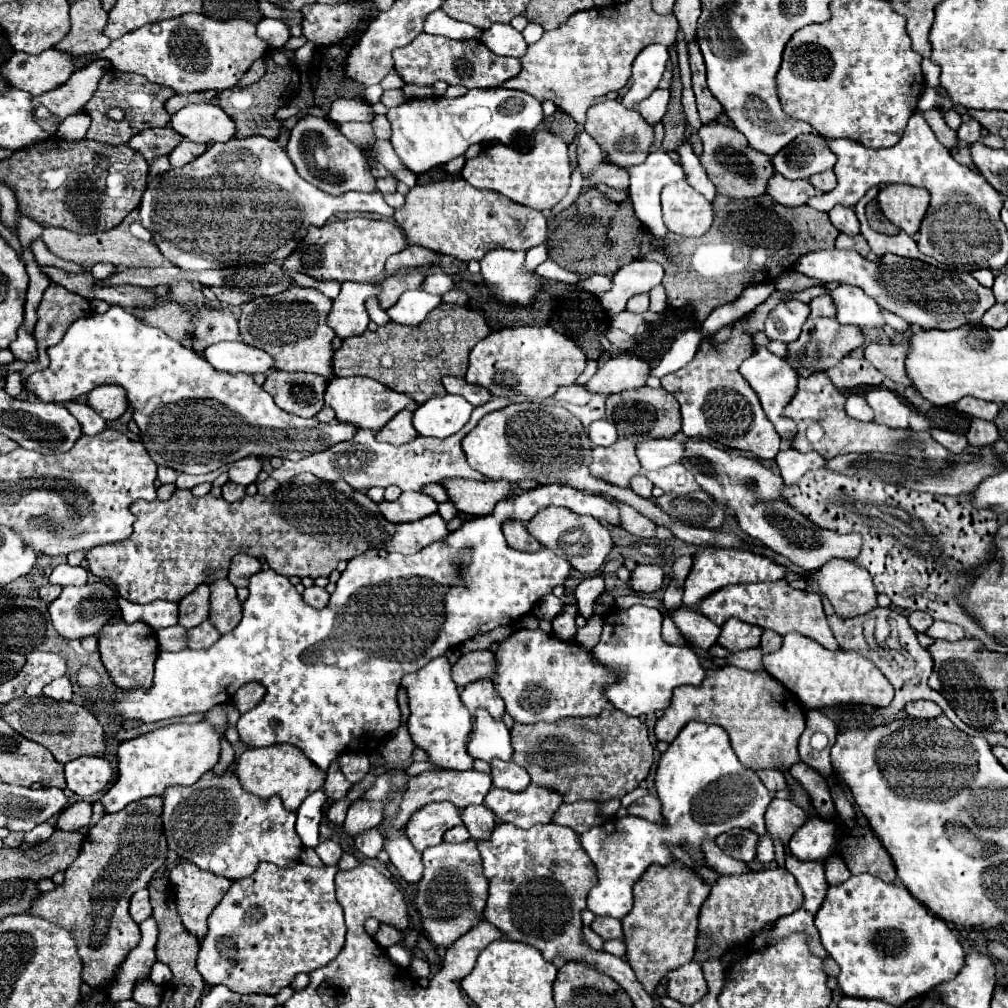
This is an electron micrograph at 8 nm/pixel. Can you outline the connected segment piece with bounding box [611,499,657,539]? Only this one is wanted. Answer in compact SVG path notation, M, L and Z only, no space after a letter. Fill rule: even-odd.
M611 499L613 503L617 503L619 507L619 527L623 527L625 531L629 531L631 535L637 535L641 539L651 539L655 537L655 523L649 521L645 515L641 515L639 511L635 511L631 505L621 503L617 499Z

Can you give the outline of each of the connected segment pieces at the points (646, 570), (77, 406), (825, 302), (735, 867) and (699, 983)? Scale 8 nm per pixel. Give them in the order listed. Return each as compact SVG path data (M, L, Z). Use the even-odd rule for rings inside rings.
M639 565L631 573L629 587L637 593L653 593L663 585L663 569L659 565Z
M69 401L65 407L67 407L67 409L71 411L71 415L81 423L81 431L83 431L85 435L97 435L97 433L101 433L101 431L105 429L105 421L103 421L89 405Z
M821 295L821 297L815 297L811 303L811 317L835 317L835 303L831 299L831 295Z
M707 841L703 845L703 853L705 853L705 863L709 869L717 871L719 875L741 875L741 873L751 873L751 869L747 867L745 861L737 861L733 857L727 857L715 841Z
M695 961L669 971L667 979L667 995L683 1005L693 1005L707 993L707 983L703 979L701 965Z

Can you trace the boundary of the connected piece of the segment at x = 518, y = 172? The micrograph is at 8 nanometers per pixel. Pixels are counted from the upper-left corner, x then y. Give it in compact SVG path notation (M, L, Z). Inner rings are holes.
M535 131L527 151L495 143L491 147L485 147L475 159L469 159L461 171L461 177L479 189L491 189L515 203L545 211L565 197L571 183L567 143L549 131Z

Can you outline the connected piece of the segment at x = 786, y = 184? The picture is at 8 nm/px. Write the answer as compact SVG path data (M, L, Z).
M775 173L769 179L767 193L777 203L781 203L785 207L799 207L799 205L807 203L811 197L817 195L817 191L813 189L813 185L807 179L805 181L791 181L791 179L785 179L779 173Z

